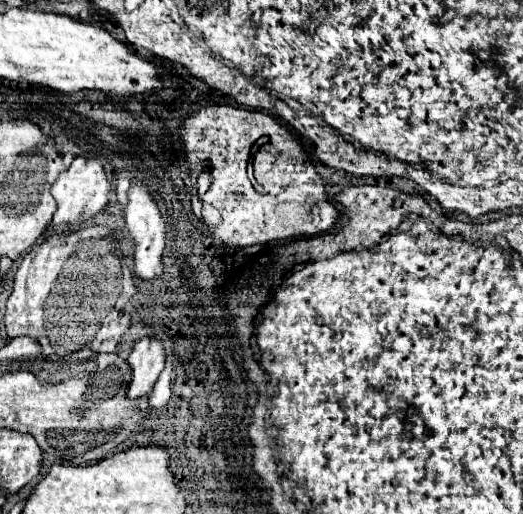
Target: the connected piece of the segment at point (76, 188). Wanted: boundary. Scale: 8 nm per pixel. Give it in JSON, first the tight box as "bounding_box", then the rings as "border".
{"bounding_box":[49,156,111,228],"border":[[[77,156],[69,170],[65,170],[57,182],[51,186],[51,194],[57,202],[57,212],[53,214],[51,222],[49,222],[49,228],[57,228],[57,226],[71,226],[71,224],[83,224],[87,220],[91,220],[97,212],[101,212],[107,202],[109,202],[109,190],[111,190],[111,184],[103,172],[103,166],[97,162],[97,160],[91,160],[91,158],[81,158]]]}

